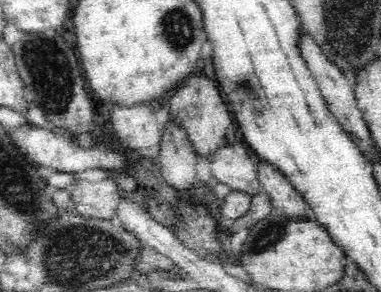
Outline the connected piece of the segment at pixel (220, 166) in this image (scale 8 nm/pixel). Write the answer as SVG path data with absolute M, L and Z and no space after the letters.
M225 140L223 145L205 155L215 182L227 184L233 191L245 191L255 195L261 191L257 166L240 140Z

